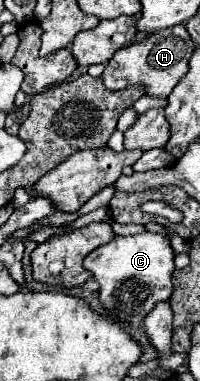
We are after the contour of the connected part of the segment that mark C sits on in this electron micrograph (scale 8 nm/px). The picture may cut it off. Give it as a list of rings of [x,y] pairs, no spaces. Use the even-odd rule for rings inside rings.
[[[135,234],[135,236],[115,236],[109,244],[93,250],[83,266],[99,282],[99,302],[109,312],[109,316],[119,324],[139,326],[151,308],[171,296],[171,274],[175,270],[173,250],[165,236],[161,234]]]

